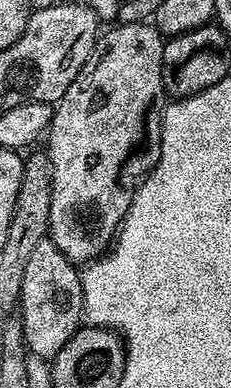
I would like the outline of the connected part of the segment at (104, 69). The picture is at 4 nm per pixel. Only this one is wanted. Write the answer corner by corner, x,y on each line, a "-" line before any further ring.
147,21
116,24
95,42
89,59
69,83
65,95
54,106
51,123
47,126
45,156
50,165
51,202
49,203
49,240
72,263
90,263
108,252
119,226
127,216
132,194
123,182
123,168
131,152
143,141
147,133
147,112
151,104
164,92
163,43
164,34

